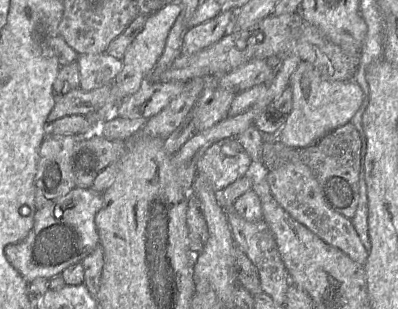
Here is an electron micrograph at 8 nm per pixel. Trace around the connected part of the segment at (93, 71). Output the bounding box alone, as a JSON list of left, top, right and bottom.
[78,52,123,90]

